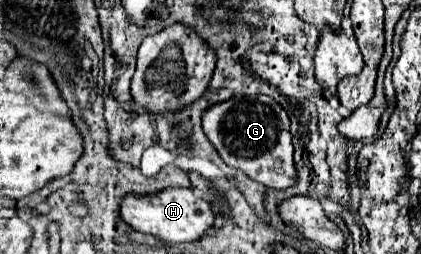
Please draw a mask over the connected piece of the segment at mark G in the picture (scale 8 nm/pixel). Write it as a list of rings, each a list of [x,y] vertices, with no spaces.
[[[245,96],[211,106],[203,118],[203,130],[223,162],[241,170],[273,190],[287,190],[297,184],[293,166],[293,144],[289,132],[289,114],[269,96]]]

